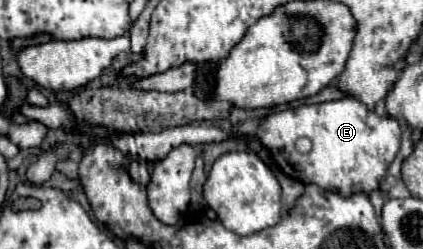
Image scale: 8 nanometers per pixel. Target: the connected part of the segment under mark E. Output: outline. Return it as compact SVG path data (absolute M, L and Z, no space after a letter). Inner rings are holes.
M341 98L271 114L259 126L257 138L267 148L273 162L287 176L303 184L315 184L323 190L341 190L341 194L349 194L349 190L365 190L365 194L371 194L381 188L387 168L399 152L401 124L367 110L355 98ZM299 138L311 140L313 148L309 154L297 152L295 142Z

